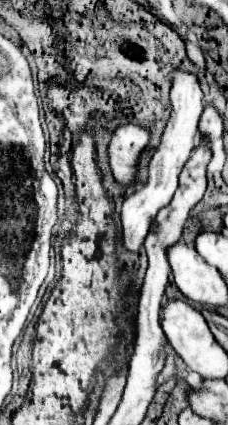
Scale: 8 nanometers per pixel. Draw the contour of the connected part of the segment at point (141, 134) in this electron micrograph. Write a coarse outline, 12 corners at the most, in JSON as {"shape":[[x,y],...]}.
{"shape":[[133,123],[117,127],[109,163],[119,183],[135,181],[135,165],[149,131]]}

